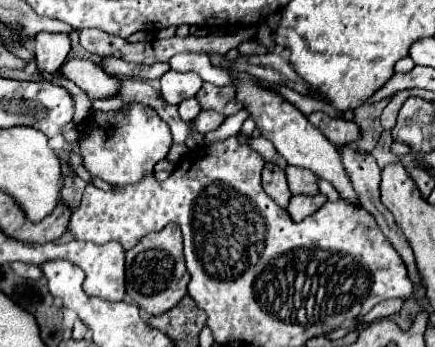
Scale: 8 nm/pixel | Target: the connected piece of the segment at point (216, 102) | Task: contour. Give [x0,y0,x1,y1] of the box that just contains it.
[195,82,243,116]

